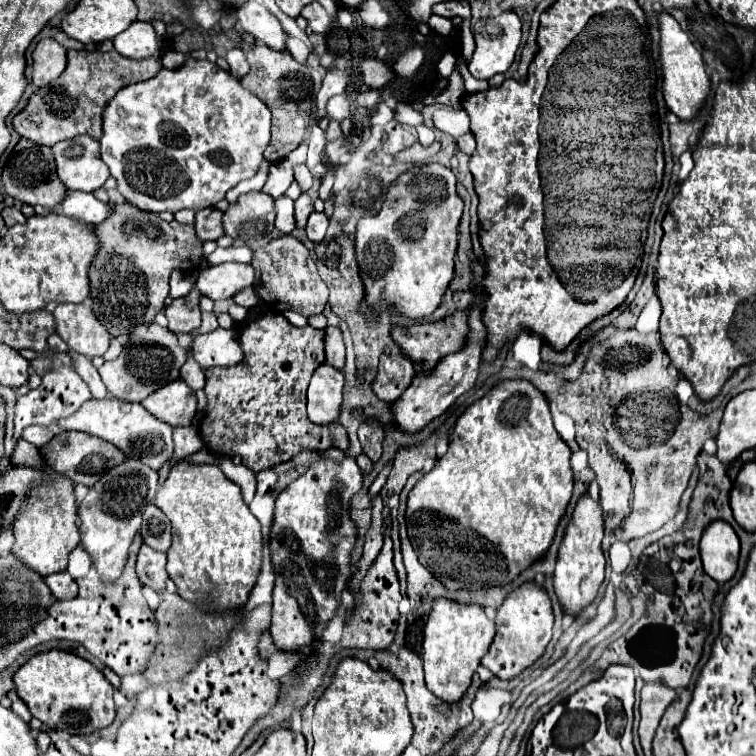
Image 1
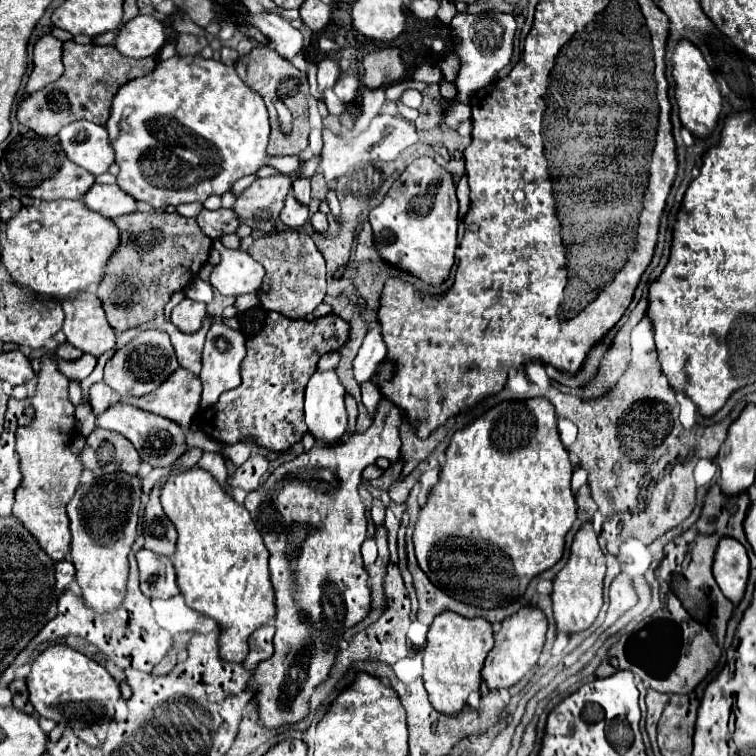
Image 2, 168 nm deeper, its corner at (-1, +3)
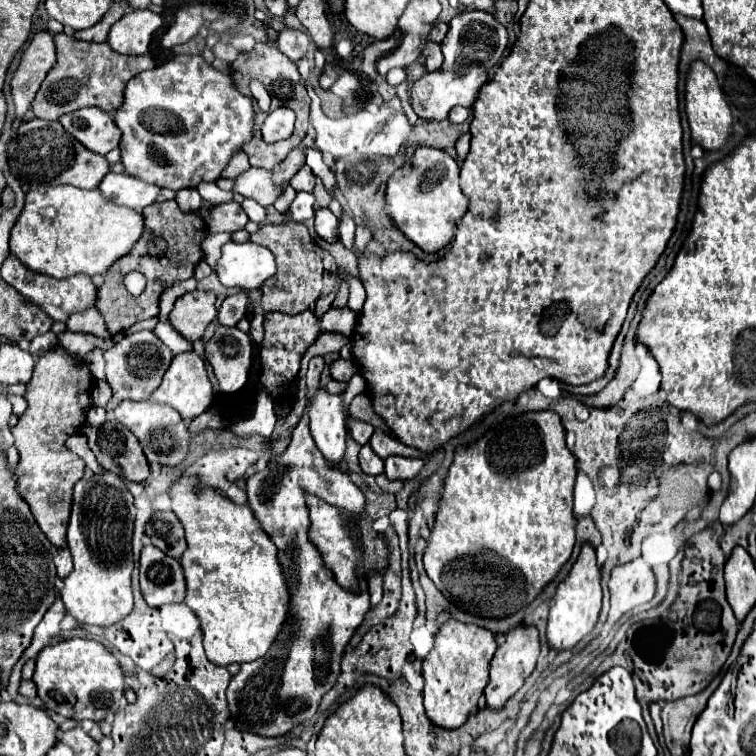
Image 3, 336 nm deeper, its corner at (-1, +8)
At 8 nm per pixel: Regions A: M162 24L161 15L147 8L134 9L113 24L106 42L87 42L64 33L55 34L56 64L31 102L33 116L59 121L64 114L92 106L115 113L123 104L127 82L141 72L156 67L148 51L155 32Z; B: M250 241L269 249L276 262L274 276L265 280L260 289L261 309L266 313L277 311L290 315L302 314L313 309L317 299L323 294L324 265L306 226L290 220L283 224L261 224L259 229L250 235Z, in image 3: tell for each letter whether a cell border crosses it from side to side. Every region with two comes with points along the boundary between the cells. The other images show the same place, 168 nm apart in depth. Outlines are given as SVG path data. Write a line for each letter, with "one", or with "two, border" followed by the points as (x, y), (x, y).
A: two, border (106, 42), (119, 53), (147, 53)
B: one

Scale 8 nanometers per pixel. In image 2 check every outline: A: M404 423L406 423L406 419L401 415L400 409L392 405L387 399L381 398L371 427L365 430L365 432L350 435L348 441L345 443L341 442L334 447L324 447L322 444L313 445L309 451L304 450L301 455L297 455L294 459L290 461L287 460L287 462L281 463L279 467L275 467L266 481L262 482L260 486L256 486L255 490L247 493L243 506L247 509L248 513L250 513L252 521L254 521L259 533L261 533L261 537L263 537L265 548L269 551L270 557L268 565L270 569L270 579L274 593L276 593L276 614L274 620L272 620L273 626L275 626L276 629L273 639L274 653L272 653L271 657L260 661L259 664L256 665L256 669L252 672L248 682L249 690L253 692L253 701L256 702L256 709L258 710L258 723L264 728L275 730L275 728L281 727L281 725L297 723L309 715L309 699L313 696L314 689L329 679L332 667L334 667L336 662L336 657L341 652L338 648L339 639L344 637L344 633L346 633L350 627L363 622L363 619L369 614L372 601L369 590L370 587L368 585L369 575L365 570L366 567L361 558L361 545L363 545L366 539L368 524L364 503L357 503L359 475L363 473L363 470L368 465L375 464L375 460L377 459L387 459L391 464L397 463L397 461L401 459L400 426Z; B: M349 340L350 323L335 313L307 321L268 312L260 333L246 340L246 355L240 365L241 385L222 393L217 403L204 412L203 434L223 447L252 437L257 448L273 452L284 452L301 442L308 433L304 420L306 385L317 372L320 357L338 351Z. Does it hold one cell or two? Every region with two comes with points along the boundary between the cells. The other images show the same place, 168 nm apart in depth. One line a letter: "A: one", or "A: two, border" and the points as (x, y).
A: one
B: one

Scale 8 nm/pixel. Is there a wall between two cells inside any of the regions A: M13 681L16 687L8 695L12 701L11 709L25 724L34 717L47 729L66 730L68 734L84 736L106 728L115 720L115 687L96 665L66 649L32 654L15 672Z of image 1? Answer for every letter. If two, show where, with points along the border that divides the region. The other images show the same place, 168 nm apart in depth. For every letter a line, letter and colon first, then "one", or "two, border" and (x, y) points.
A: two, border (15, 689), (14, 691), (17, 696), (25, 704), (32, 716)

